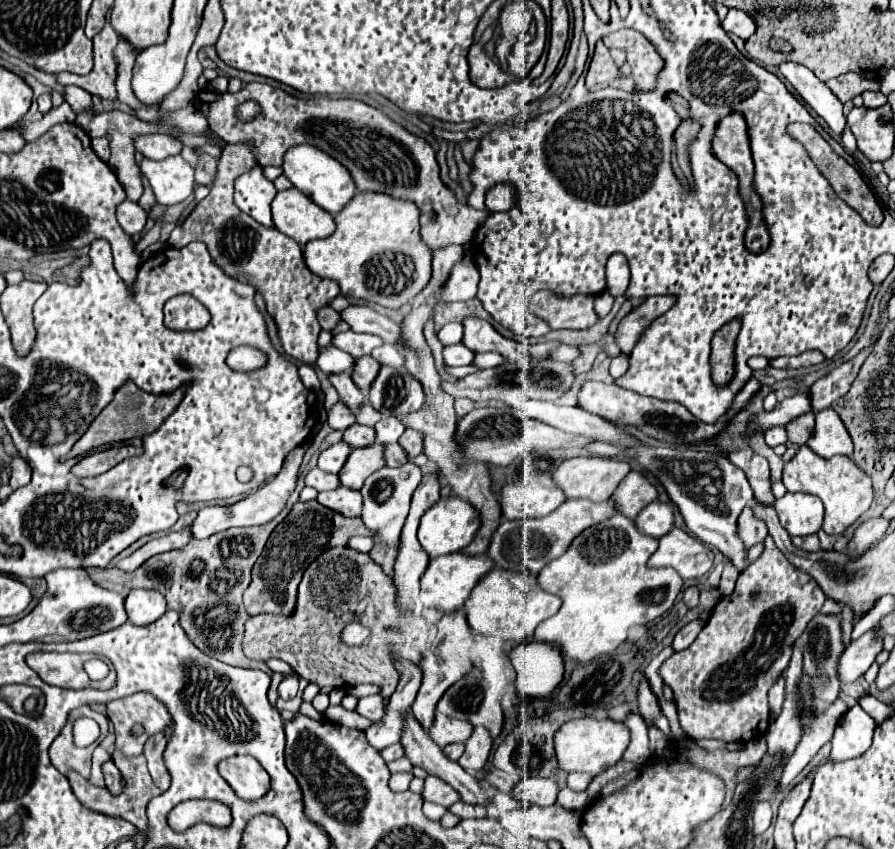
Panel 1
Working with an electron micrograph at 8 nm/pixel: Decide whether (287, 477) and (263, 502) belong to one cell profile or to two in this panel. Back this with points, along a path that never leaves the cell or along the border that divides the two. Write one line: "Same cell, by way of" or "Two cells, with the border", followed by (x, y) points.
Same cell, by way of (273, 487)

